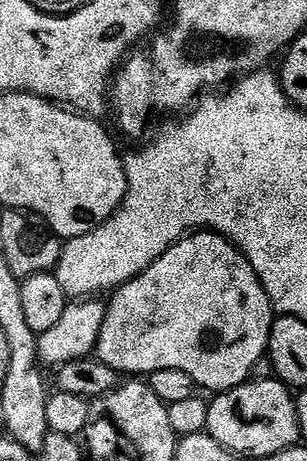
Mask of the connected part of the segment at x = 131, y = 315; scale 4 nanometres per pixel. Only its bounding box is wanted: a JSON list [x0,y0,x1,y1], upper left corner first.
[94,230,273,392]

